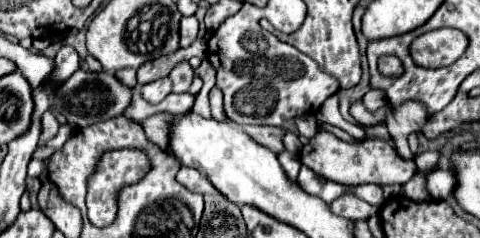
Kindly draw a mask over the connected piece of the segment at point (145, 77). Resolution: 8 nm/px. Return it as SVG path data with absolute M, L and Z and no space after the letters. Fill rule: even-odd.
M198 39L196 43L192 43L190 47L186 47L186 49L178 49L178 51L174 51L174 53L170 53L170 55L164 55L164 57L158 57L158 59L154 59L154 61L148 61L148 63L144 63L140 69L138 69L138 87L142 87L142 85L146 85L146 83L150 83L150 81L156 81L156 79L164 79L164 77L168 77L170 75L170 71L178 65L178 63L182 63L182 61L188 61L190 57L194 57L194 55L198 55L198 57L206 57L206 45Z

